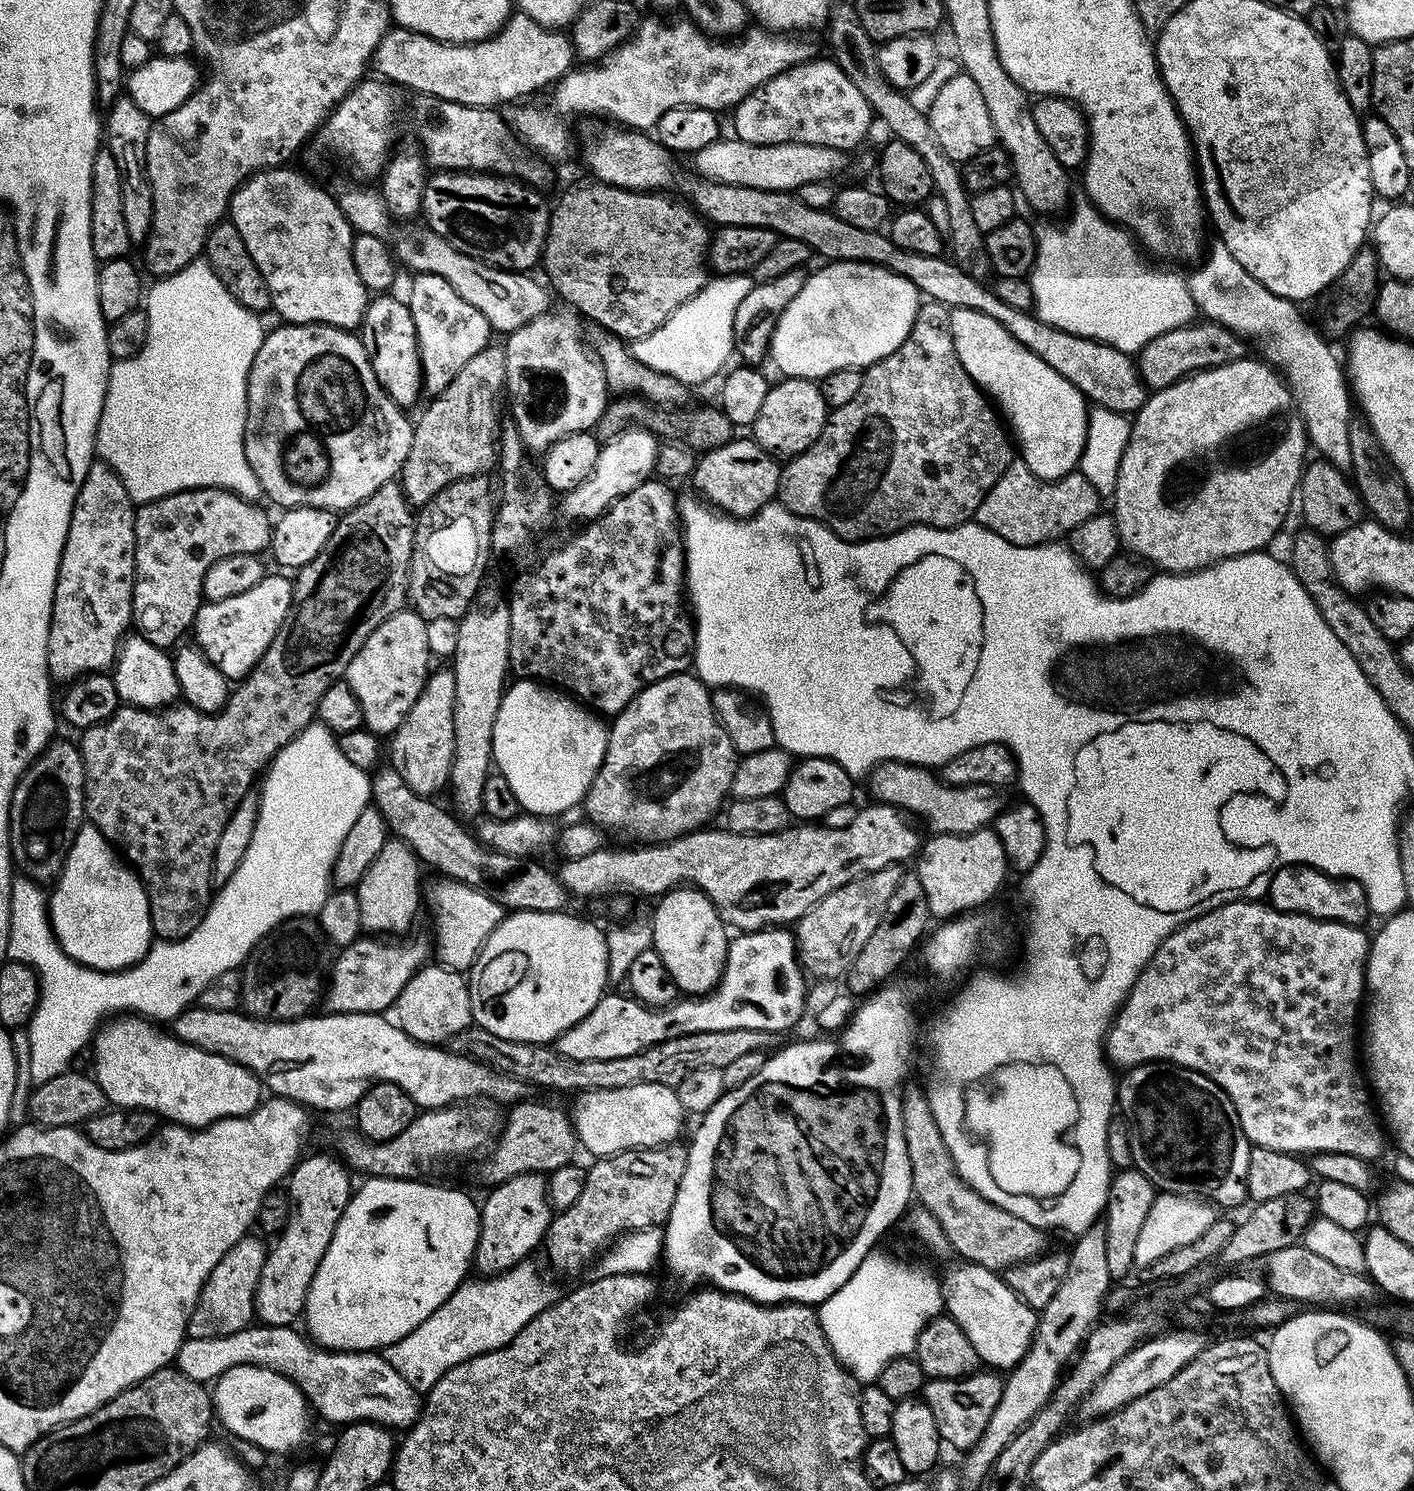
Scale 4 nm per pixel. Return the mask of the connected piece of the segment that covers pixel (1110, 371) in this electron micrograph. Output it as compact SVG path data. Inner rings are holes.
M608 126L596 140L596 152L586 153L584 160L592 171L589 173L604 184L629 188L635 192L679 194L704 217L709 225L725 228L730 226L765 228L775 232L780 238L798 238L798 242L806 242L806 246L812 249L817 257L825 256L823 258L825 261L841 260L873 264L914 282L921 297L942 304L949 310L954 308L978 310L978 314L994 318L994 322L1002 325L1015 340L1022 342L1022 346L1038 354L1038 358L1042 358L1042 362L1046 362L1050 370L1058 370L1058 374L1062 374L1066 382L1070 382L1084 395L1089 405L1116 412L1119 416L1131 417L1139 412L1140 407L1149 398L1150 390L1142 382L1135 359L1129 353L1097 340L1058 330L1037 319L1031 311L1023 312L1014 306L1006 306L1006 302L1002 302L1002 298L991 292L985 283L963 272L957 264L952 263L951 259L943 255L914 254L902 250L894 246L894 242L883 231L862 230L858 226L849 226L828 208L806 206L806 202L802 202L802 198L796 192L738 186L717 180L706 180L696 174L687 176L676 165L677 157L667 148L663 148L659 140L643 131L629 130L623 126Z

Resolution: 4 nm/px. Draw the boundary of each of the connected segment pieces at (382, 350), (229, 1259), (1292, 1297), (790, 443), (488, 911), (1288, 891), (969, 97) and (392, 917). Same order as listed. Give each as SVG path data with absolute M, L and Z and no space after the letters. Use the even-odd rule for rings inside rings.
M376 294L369 299L364 318L360 322L359 335L364 342L364 349L372 359L372 369L383 386L386 395L402 409L410 406L424 387L424 368L420 365L420 347L414 330L414 318L407 303L393 294Z
M256 1234L243 1236L222 1258L218 1266L210 1270L210 1278L202 1286L202 1294L192 1311L188 1323L188 1336L191 1338L222 1338L226 1334L234 1334L253 1323L256 1310L256 1291L258 1278L262 1274L264 1259L268 1256L268 1248Z
M1303 1242L1282 1246L1282 1250L1274 1250L1274 1254L1262 1257L1264 1264L1263 1279L1266 1288L1273 1297L1289 1302L1298 1300L1306 1306L1344 1306L1340 1304L1368 1304L1378 1289L1365 1273L1351 1273L1339 1269L1328 1259L1308 1250Z
M797 376L780 378L769 387L758 418L750 426L751 439L762 450L777 458L791 458L802 454L822 434L822 426L828 420L829 406L822 398L822 390L815 380L803 380Z
M447 878L440 880L440 889L437 890L436 893L433 894L432 897L427 897L426 904L428 907L428 904L430 907L433 908L434 911L436 911L436 944L434 940L434 956L439 963L443 964L446 968L452 968L456 972L462 972L467 973L469 969L472 967L472 963L476 960L476 955L479 954L481 946L487 942L487 940L490 938L490 934L504 921L504 917L506 915L506 910L504 907L502 907L501 904L498 902L494 902L494 898L491 894L489 894L487 891L481 890L479 888L471 888L470 886L466 886L462 882L458 882L457 880L450 880Z
M1286 864L1277 870L1268 887L1266 900L1280 912L1293 912L1315 920L1333 920L1357 926L1367 925L1367 920L1370 920L1366 890L1362 890L1357 880L1331 876L1329 872L1311 868L1308 864Z
M963 72L953 75L940 88L928 111L928 117L943 152L956 163L964 164L995 145L995 132L986 102L974 80Z
M389 838L382 850L378 850L378 858L370 862L370 870L362 874L354 889L358 898L360 927L365 933L400 938L413 931L412 923L420 912L420 904L422 908L420 868L422 869L422 861L404 840Z

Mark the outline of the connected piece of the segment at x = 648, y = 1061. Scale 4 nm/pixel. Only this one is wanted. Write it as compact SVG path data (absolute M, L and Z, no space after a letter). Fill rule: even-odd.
M471 1027L459 1032L450 1042L451 1051L459 1052L483 1064L489 1064L498 1072L504 1072L520 1081L521 1085L533 1084L536 1088L553 1088L556 1092L579 1094L590 1090L618 1090L622 1086L639 1084L657 1084L675 1088L690 1070L699 1070L701 1066L725 1068L737 1058L743 1058L751 1052L772 1050L781 1043L778 1032L762 1030L714 1030L686 1034L682 1038L670 1038L661 1044L650 1046L638 1054L626 1054L626 1058L566 1058L548 1044L527 1044L517 1040L498 1038L485 1028Z

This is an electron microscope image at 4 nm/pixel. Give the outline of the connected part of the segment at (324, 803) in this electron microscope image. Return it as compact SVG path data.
M313 722L276 753L264 778L264 789L258 792L258 822L254 826L254 838L250 838L250 846L246 850L246 858L242 858L238 870L234 870L225 884L219 885L199 926L186 938L169 940L159 945L160 968L156 968L155 951L152 950L132 967L122 968L118 972L99 972L71 960L61 950L56 935L52 933L46 892L40 889L43 887L23 874L13 879L6 956L8 960L30 964L40 982L40 997L32 1019L26 1025L28 1076L33 1085L50 1082L50 1078L58 1078L58 1074L69 1071L71 1064L68 1063L83 1048L85 1051L89 1047L105 1018L113 1014L132 1013L156 1022L171 1022L179 1012L186 1011L199 1001L202 990L206 990L210 982L214 982L224 972L239 969L263 936L279 929L291 916L315 917L319 913L320 907L328 901L332 867L338 858L342 838L346 838L350 826L354 826L358 814L369 807L372 799L369 773L347 761L339 749L337 737L325 724Z

